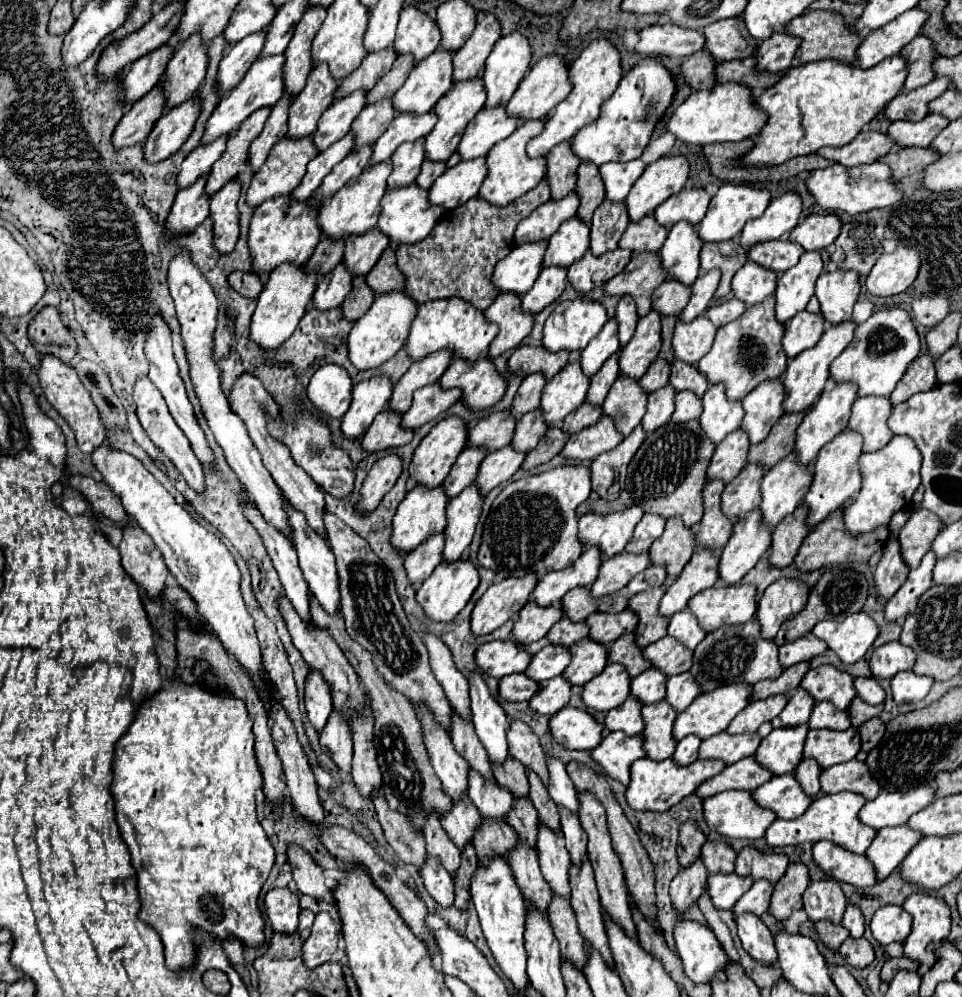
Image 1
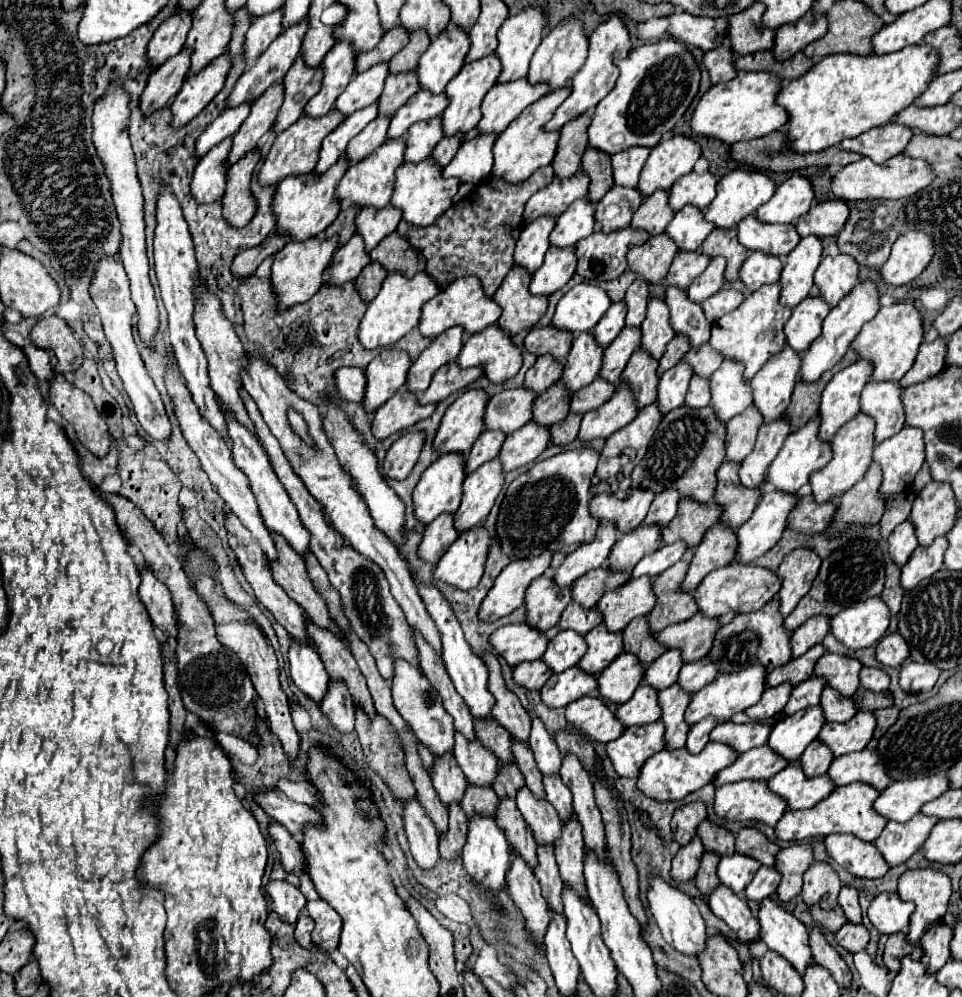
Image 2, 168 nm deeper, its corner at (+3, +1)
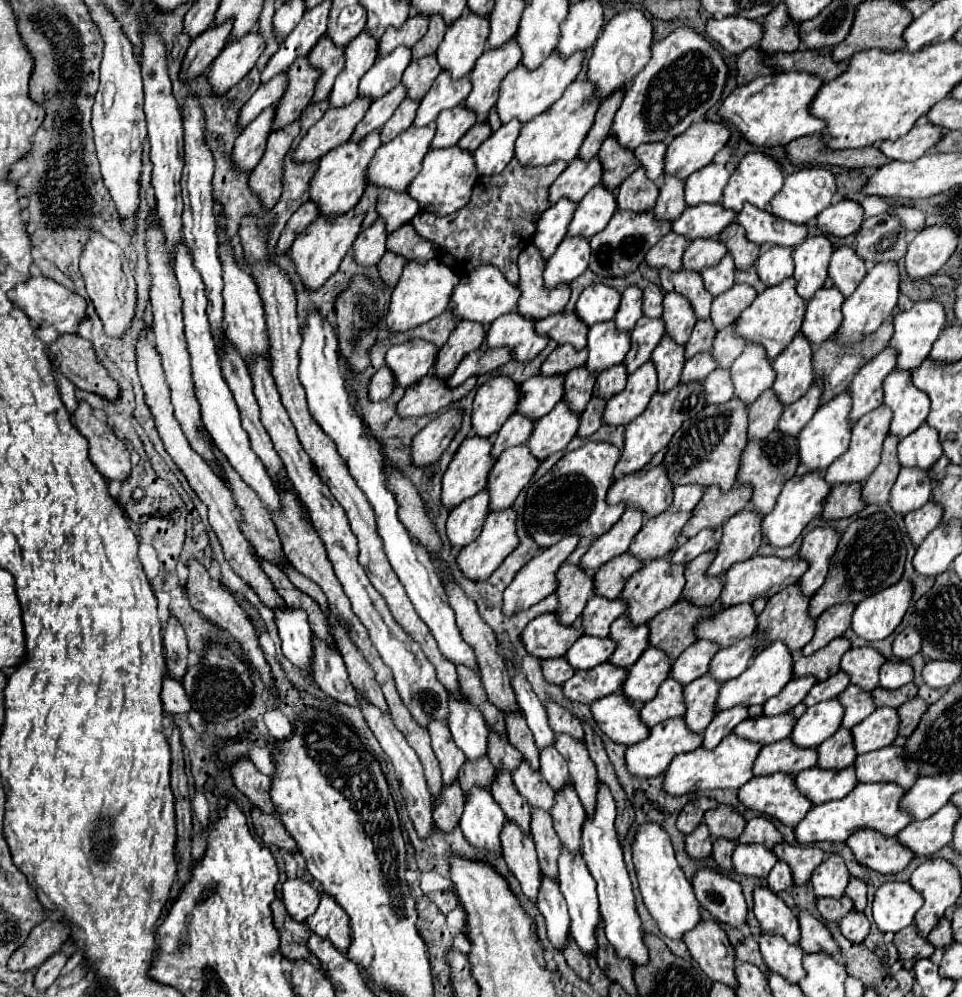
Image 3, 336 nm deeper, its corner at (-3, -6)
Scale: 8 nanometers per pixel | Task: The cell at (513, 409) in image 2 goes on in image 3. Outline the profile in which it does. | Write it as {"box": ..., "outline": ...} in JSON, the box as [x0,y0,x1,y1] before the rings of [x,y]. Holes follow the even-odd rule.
{"box":[517,375,563,421],"outline":[[[535,375],[521,383],[517,413],[527,417],[529,421],[537,421],[547,415],[563,397],[563,377],[559,379],[543,379],[543,375]]]}

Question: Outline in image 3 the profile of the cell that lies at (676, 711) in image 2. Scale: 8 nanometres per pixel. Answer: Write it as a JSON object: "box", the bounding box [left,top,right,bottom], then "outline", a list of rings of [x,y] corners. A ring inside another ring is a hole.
{"box":[683,675,719,735],"outline":[[[703,675],[701,679],[695,679],[693,683],[683,687],[683,703],[685,703],[683,719],[689,731],[701,735],[715,717],[715,713],[711,711],[711,703],[715,703],[715,691],[719,691],[719,685],[713,683],[709,675]]]}

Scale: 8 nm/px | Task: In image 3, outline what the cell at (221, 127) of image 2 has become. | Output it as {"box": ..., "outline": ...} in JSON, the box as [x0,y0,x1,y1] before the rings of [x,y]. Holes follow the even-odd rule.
{"box":[237,73,285,127],"outline":[[[285,73],[283,75],[277,75],[275,79],[263,83],[255,93],[253,97],[243,105],[243,109],[239,111],[237,115],[237,127],[247,127],[257,115],[259,111],[271,107],[275,103],[275,99],[279,95],[283,95],[283,83],[285,83]]]}

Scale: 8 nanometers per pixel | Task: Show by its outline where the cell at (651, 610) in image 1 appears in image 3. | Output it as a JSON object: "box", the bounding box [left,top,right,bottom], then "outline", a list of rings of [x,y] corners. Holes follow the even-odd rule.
{"box":[681,551,723,607],"outline":[[[715,551],[703,553],[685,567],[685,589],[681,599],[689,601],[695,607],[711,607],[715,599],[719,599],[719,587],[723,587],[719,577],[705,577],[705,571],[715,557]]]}

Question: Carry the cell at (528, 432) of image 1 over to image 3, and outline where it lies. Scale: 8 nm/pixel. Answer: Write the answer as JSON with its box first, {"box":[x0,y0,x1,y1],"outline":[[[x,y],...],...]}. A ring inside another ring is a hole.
{"box":[561,367,595,413],"outline":[[[585,367],[571,371],[571,375],[565,375],[565,395],[561,401],[567,401],[571,411],[583,413],[593,391],[595,375],[587,375]]]}

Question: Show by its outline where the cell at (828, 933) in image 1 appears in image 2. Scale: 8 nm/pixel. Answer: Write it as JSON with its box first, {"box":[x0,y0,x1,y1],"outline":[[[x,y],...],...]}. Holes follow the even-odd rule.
{"box":[811,904,845,932],"outline":[[[815,904],[811,908],[811,916],[819,926],[823,926],[825,930],[831,930],[831,932],[837,932],[845,924],[845,914],[841,912],[841,906],[823,910],[823,908],[817,908],[817,904]]]}

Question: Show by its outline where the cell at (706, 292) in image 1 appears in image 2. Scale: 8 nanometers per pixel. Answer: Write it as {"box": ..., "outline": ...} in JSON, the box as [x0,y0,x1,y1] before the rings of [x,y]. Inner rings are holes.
{"box":[687,256,725,304],"outline":[[[721,256],[711,258],[707,270],[693,280],[693,284],[687,288],[687,294],[693,302],[701,304],[707,296],[713,296],[723,286],[723,272],[725,272],[725,260]]]}

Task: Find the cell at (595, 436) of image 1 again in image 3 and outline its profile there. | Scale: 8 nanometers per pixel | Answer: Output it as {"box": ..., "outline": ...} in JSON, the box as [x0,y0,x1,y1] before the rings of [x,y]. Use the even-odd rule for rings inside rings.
{"box":[603,361,657,427],"outline":[[[647,361],[643,367],[629,375],[627,387],[607,401],[607,407],[603,411],[603,423],[609,427],[629,425],[637,415],[641,415],[647,409],[655,391],[657,391],[655,367],[651,361]]]}

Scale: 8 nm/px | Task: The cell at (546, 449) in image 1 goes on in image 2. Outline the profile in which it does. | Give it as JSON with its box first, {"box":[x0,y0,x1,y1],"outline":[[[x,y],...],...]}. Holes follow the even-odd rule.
{"box":[551,414,583,446],"outline":[[[569,414],[565,420],[561,422],[555,422],[551,426],[551,444],[559,444],[559,446],[565,446],[569,442],[573,442],[579,434],[579,424],[581,424],[581,418],[583,416],[577,416],[577,414]]]}

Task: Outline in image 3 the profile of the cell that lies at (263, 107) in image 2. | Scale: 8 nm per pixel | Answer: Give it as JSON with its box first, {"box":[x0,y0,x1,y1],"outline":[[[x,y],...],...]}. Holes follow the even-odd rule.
{"box":[271,57,315,131],"outline":[[[307,57],[297,59],[287,69],[287,87],[283,97],[275,105],[275,119],[271,131],[279,131],[289,123],[297,121],[303,109],[309,105],[313,89],[315,89],[315,69],[307,67]]]}

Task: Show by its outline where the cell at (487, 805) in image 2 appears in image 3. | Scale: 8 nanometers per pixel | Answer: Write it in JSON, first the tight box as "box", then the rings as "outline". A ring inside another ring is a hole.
{"box":[459,757,495,795],"outline":[[[483,757],[479,763],[465,761],[463,771],[459,773],[459,785],[465,795],[471,791],[471,787],[483,787],[491,791],[493,779],[495,779],[495,767],[491,767],[491,761],[487,757]]]}

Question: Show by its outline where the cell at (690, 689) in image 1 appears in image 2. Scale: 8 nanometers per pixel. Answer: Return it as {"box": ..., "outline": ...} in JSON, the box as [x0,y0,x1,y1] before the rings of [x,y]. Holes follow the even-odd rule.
{"box":[679,656,717,694],"outline":[[[705,656],[705,660],[697,660],[693,664],[685,664],[681,668],[679,674],[679,684],[683,690],[687,690],[689,694],[699,692],[703,686],[711,684],[717,678],[717,664],[713,664],[713,660],[709,660],[709,656]]]}

